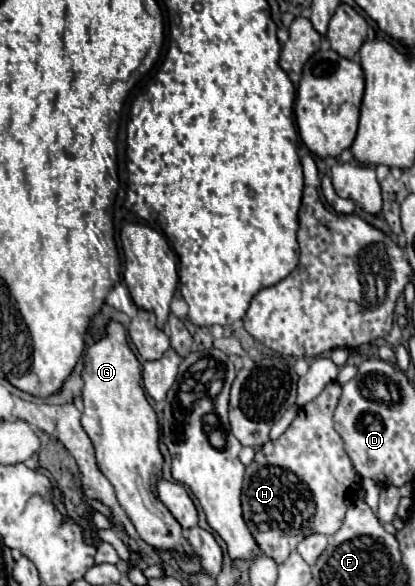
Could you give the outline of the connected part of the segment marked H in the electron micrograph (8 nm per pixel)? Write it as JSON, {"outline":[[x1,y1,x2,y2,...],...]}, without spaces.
{"outline":[[330,382,324,392,300,408,298,416,292,420,288,430,278,438,270,440,262,446,262,450,256,454,254,462,246,466,244,474,244,486,242,486,242,510,244,520,258,542,260,550,276,560,276,564,282,564,290,552,296,550,296,544,314,534,326,534,332,536,342,526,346,510,356,500,356,490,360,488,360,478,356,476,352,462,348,454,344,452,344,442,338,436,338,432,332,426,332,414,336,410,336,404,340,400,342,388,338,382]]}

